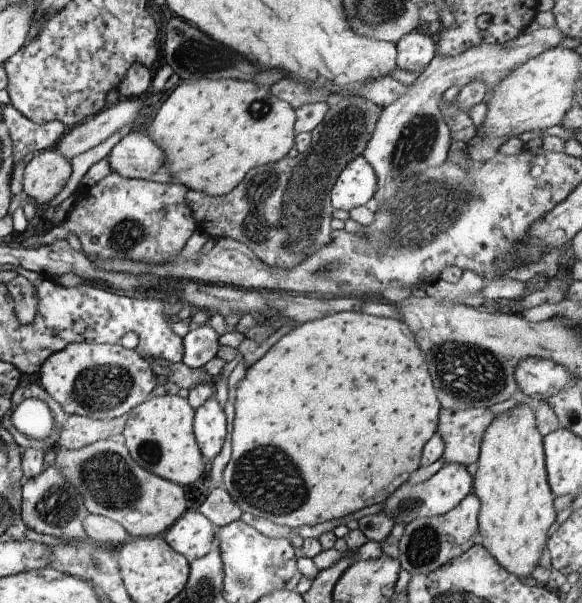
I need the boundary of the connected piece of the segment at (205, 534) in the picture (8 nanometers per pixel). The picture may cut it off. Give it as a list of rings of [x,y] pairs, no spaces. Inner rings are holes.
[[[185,511],[184,515],[164,535],[166,543],[189,561],[204,557],[215,546],[213,523],[197,511]]]

